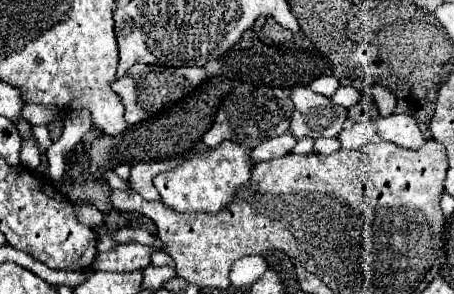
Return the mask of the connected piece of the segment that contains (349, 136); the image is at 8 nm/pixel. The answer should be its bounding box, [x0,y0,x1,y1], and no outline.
[338,122,376,150]

